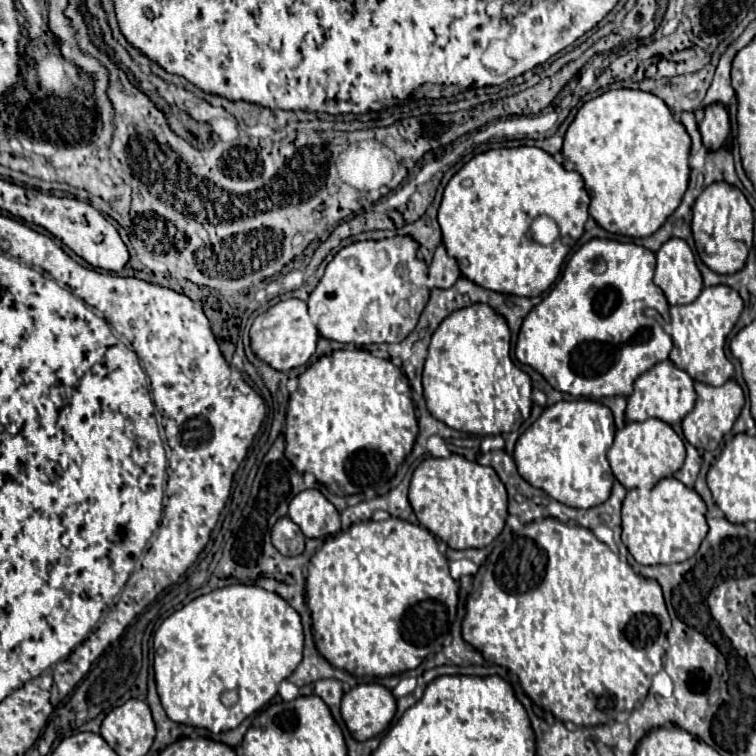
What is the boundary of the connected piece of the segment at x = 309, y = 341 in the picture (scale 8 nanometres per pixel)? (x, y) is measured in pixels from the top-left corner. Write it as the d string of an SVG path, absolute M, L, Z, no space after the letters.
M284 299L270 307L266 313L258 315L250 327L250 345L258 359L266 361L278 371L290 371L292 367L304 365L316 351L318 329L308 313L306 301L302 299Z

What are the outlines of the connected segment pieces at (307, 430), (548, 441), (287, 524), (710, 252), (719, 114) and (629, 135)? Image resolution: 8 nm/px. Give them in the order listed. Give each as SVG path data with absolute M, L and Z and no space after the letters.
M340 349L320 357L298 377L298 389L288 401L286 457L300 473L314 473L322 485L332 485L338 495L362 493L368 487L386 485L412 451L416 435L418 425L406 375L392 361L374 357L366 349Z
M572 399L572 401L560 401L544 409L544 413L520 435L516 441L514 461L518 465L520 475L534 487L544 489L550 497L554 497L560 503L566 503L570 507L590 509L594 505L604 503L610 497L614 475L608 463L608 449L614 441L614 417L612 411L592 399Z
M282 517L276 521L276 525L272 527L272 545L282 553L282 555L300 555L304 551L304 533L300 531L300 527L290 519L290 517Z
M726 181L712 183L696 199L692 213L694 213L692 233L700 259L716 273L740 271L752 247L752 223L754 223L752 207L746 201L744 193Z
M712 103L710 107L706 107L704 119L700 123L700 133L702 133L702 141L706 149L714 151L722 147L724 139L730 133L728 111L722 107L722 103Z
M616 89L616 91L606 91L602 95L598 95L596 99L590 99L588 103L584 103L580 107L580 111L576 113L574 121L570 123L566 135L564 135L564 147L562 147L562 155L564 155L564 167L570 171L578 171L586 183L588 195L592 199L590 203L590 217L596 219L596 223L600 227L604 227L610 233L622 233L622 235L630 235L630 237L648 237L652 233L656 233L662 223L676 211L676 207L682 201L682 195L688 187L688 157L690 157L690 135L686 133L686 129L682 127L680 121L674 119L672 111L666 107L666 103L662 103L662 99L658 99L656 95L650 95L646 91L640 89Z

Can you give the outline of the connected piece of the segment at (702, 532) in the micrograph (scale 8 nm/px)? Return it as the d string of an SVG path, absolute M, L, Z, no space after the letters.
M674 477L660 479L652 489L636 487L622 503L622 541L642 565L680 563L690 559L708 533L706 505L702 497Z

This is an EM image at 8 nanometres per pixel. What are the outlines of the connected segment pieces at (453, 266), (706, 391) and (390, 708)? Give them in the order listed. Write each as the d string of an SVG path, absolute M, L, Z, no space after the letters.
M444 245L436 247L434 259L430 263L430 277L434 279L434 285L440 289L448 289L456 283L456 279L460 277L460 269L454 257L450 257L444 249Z
M730 379L728 383L720 385L720 387L712 387L706 383L696 383L696 405L694 409L684 417L682 421L682 431L684 437L698 449L698 451L714 451L718 447L718 443L722 441L722 437L732 429L734 421L738 419L742 407L744 407L744 391L740 389L740 385Z
M378 683L352 687L342 699L342 719L356 741L380 735L396 713L396 699L390 689Z

